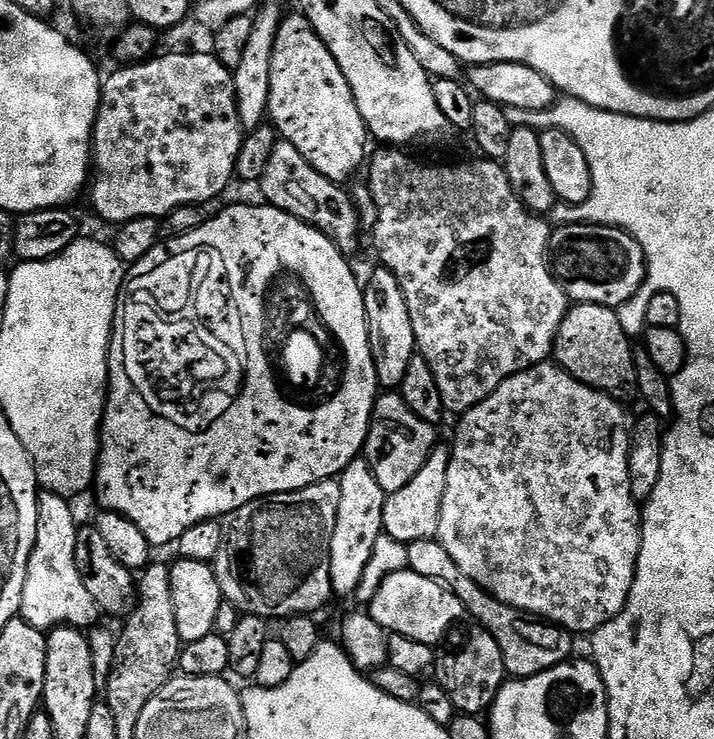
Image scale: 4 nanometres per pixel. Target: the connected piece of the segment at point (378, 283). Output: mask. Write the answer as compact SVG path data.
M376 266L372 277L363 281L364 305L366 306L366 322L370 334L370 350L374 354L376 382L381 389L399 389L402 378L406 378L406 369L418 353L414 326L410 326L410 310L406 306L406 294L402 294L402 286L398 286L398 278L389 268Z

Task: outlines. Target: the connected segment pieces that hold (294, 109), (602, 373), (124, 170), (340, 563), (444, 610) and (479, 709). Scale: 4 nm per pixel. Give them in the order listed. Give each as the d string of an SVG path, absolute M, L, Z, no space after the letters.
M285 15L281 19L276 35L274 54L270 58L267 119L279 139L294 146L318 174L343 185L344 180L350 179L360 167L360 171L365 167L370 145L368 127L362 114L358 114L350 82L346 82L346 74L338 70L334 54L330 54L305 16L295 15Z
M573 303L556 335L555 363L576 380L628 402L637 395L633 341L622 330L615 311L597 304Z
M172 50L169 56L160 56L161 54L153 55L151 58L143 62L132 62L127 66L120 66L117 72L107 73L106 79L103 81L100 89L100 109L96 115L96 126L92 131L92 164L94 165L94 171L90 176L90 192L92 188L92 208L101 216L104 220L109 220L113 226L119 226L130 222L134 218L163 218L169 216L174 210L178 210L182 206L190 206L191 204L198 204L201 206L208 206L211 200L216 200L224 191L228 188L228 183L234 180L236 173L236 159L239 158L240 148L243 146L244 139L246 137L245 129L240 123L240 115L238 114L238 106L236 105L236 81L233 73L226 66L222 66L222 62L211 51L208 52L176 52L180 50Z
M364 458L351 460L338 479L342 498L338 502L334 538L330 538L330 582L337 597L351 597L358 590L362 576L366 574L370 554L374 554L374 542L378 542L384 531L382 510L386 493L382 486L378 486L378 478L374 478L372 467Z
M407 570L390 574L378 586L378 594L370 602L370 615L378 626L393 636L414 638L414 642L439 645L439 640L459 622L466 613L455 594L437 580L422 578Z
M472 626L464 645L457 652L437 655L434 665L434 680L450 694L450 702L454 702L457 713L466 716L480 716L487 713L498 698L502 686L506 682L508 671L502 658L502 649L498 642L490 638L490 634L482 627Z

